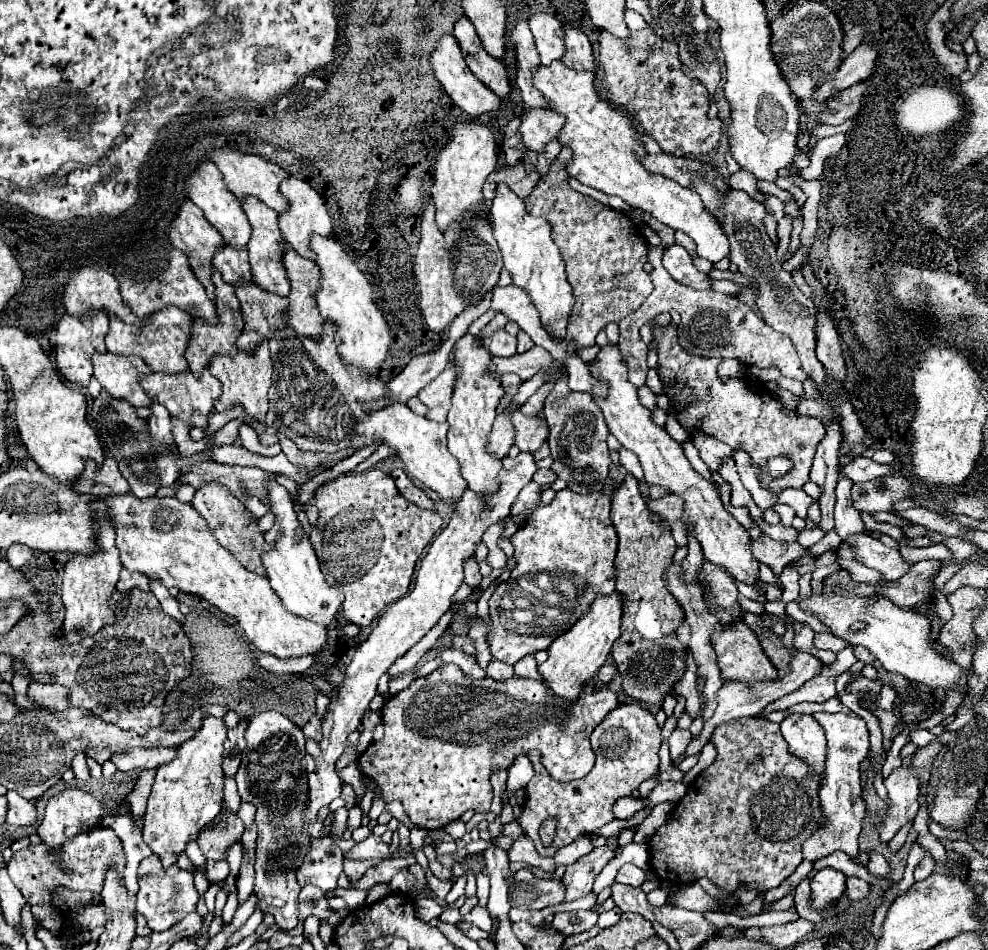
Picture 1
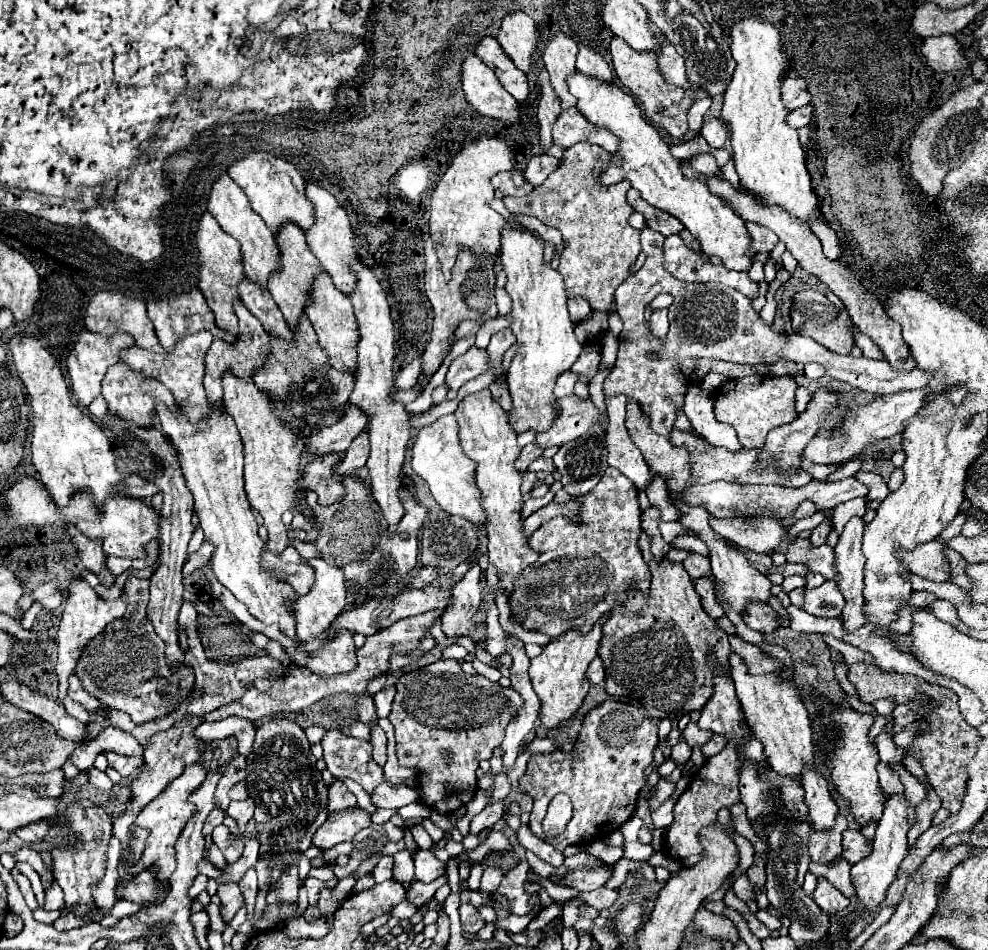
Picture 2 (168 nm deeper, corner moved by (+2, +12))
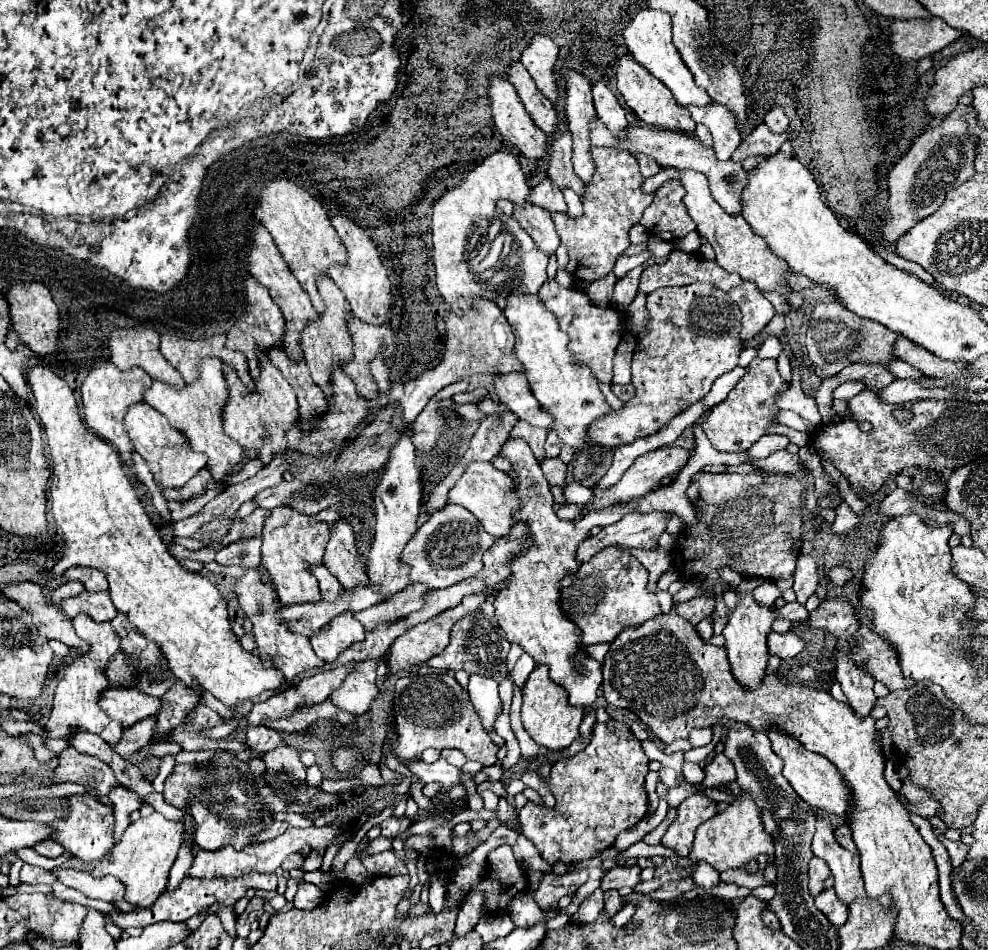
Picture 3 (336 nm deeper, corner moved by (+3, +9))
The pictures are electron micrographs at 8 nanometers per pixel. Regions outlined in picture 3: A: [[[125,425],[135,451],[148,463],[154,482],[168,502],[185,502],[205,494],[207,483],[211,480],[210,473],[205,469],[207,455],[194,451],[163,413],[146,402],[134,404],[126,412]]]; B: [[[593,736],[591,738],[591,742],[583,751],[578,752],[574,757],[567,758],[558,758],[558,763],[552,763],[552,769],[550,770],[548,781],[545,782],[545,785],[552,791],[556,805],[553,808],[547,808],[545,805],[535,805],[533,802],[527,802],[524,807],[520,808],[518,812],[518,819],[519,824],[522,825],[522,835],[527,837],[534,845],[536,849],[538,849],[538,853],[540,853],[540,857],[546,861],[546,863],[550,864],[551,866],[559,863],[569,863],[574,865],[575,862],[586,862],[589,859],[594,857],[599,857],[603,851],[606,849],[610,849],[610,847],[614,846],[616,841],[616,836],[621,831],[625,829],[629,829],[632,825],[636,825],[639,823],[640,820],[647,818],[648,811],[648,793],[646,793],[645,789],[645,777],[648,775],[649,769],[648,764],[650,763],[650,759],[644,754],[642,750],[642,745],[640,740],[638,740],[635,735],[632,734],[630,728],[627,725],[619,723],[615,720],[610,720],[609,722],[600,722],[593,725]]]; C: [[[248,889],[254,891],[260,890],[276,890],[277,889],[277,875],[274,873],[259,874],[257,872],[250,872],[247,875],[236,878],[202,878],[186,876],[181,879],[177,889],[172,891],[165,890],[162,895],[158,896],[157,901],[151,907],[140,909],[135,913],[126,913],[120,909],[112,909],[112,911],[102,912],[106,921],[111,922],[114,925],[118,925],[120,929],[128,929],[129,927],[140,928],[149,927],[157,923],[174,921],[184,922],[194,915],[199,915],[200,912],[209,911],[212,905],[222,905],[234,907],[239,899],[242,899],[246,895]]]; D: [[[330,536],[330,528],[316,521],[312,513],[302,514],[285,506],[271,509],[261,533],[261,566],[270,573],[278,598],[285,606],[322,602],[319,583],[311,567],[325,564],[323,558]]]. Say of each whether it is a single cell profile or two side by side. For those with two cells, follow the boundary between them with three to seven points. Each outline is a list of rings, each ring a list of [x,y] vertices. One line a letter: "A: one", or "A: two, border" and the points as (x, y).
A: two, border (204, 469), (201, 469), (180, 488), (159, 487)
B: one
C: one
D: one

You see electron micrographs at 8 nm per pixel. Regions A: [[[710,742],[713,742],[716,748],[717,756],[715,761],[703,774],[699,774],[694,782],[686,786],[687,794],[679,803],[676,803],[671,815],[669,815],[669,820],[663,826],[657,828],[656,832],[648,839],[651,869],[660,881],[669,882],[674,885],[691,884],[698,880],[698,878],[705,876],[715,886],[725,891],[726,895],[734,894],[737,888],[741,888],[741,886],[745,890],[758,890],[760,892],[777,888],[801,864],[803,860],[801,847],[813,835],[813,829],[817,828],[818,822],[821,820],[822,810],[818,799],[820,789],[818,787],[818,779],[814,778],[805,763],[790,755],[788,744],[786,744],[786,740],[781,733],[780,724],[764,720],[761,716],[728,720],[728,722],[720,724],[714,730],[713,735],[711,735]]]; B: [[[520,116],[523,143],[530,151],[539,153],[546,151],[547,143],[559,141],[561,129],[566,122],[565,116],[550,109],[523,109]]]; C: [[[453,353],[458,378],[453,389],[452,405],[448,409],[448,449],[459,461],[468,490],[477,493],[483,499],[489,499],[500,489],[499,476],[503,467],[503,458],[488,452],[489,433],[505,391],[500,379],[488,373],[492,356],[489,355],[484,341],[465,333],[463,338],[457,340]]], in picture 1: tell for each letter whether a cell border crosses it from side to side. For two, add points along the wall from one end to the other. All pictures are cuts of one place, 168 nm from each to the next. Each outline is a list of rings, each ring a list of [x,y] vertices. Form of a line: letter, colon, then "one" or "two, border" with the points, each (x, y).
A: one
B: one
C: one

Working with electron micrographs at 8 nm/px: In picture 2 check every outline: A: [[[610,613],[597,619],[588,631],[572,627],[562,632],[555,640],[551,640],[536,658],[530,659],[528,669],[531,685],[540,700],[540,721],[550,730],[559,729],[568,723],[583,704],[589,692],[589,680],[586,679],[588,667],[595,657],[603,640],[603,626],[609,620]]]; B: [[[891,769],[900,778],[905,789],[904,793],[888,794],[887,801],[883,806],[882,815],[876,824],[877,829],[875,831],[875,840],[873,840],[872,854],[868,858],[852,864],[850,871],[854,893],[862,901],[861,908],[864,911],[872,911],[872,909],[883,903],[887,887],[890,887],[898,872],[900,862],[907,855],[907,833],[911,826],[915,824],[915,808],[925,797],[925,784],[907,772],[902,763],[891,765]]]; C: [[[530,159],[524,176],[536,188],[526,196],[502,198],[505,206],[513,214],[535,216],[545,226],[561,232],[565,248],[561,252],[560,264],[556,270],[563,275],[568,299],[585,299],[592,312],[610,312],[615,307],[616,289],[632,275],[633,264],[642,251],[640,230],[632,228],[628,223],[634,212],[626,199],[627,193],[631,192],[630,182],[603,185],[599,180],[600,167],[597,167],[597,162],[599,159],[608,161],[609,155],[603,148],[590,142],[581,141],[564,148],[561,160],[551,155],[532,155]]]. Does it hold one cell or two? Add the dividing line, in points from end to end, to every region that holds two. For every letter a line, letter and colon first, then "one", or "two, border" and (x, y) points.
A: one
B: two, border (904, 793), (908, 801), (906, 820), (910, 827)
C: two, border (560, 160), (558, 165), (536, 186)

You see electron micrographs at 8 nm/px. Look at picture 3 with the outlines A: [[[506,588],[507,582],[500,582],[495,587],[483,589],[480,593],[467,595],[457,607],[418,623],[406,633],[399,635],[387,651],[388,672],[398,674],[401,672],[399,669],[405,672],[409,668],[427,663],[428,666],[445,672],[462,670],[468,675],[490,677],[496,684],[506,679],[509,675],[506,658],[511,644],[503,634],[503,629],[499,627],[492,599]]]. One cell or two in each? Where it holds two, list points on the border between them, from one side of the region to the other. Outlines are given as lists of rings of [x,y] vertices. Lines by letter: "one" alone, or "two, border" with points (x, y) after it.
A: two, border (491, 598), (489, 597), (475, 610), (460, 618), (451, 628), (449, 642), (427, 662)

